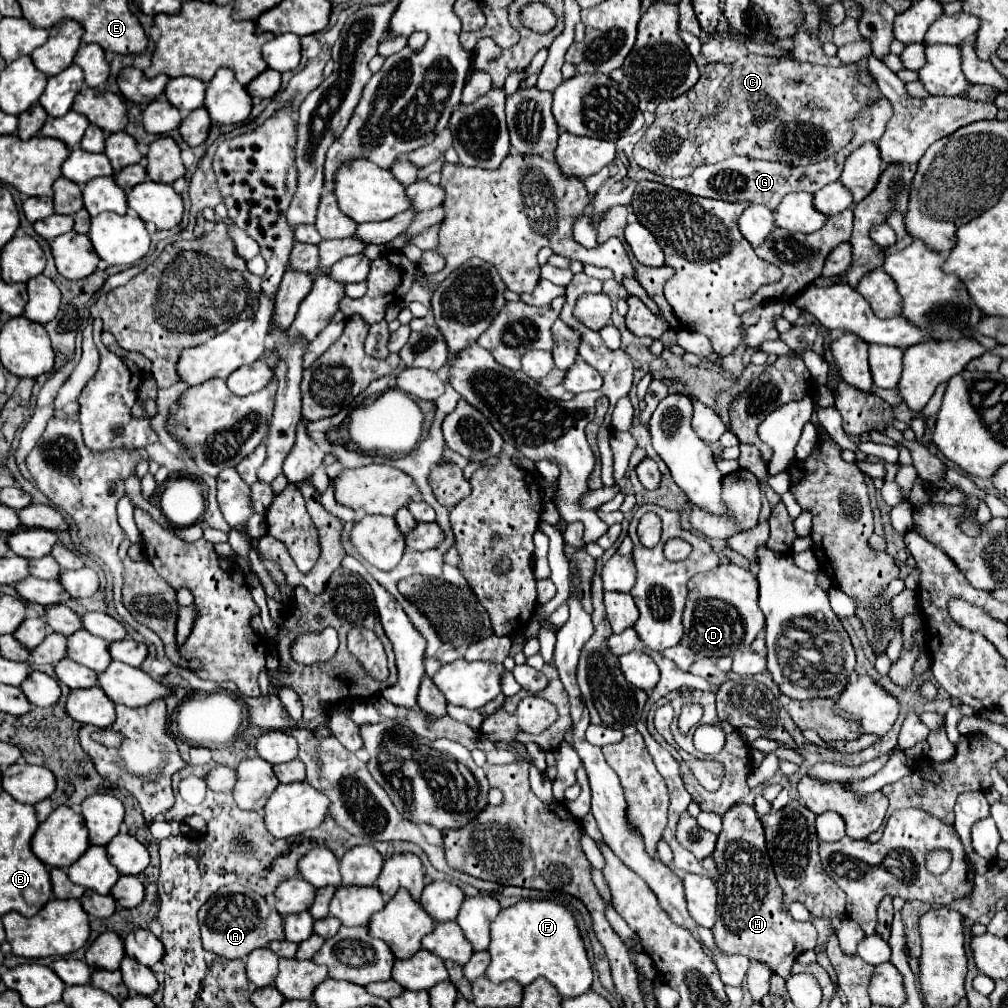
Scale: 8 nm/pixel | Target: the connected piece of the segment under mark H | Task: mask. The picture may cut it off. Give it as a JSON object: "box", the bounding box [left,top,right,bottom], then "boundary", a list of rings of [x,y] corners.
{"box":[712,804,818,978],"boundary":[[[736,804],[722,816],[722,822],[724,826],[712,854],[718,866],[718,910],[716,924],[712,926],[716,948],[726,954],[742,954],[764,962],[772,974],[788,978],[796,958],[816,948],[818,932],[810,920],[798,922],[784,910],[784,892],[772,870],[764,828],[754,808]]]}

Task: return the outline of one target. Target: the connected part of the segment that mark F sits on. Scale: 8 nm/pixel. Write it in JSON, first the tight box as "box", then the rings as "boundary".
{"box":[486,900,592,998],"boundary":[[[522,900],[498,914],[490,924],[490,966],[486,978],[494,984],[516,980],[526,986],[536,978],[550,980],[562,998],[574,998],[588,992],[592,984],[592,966],[580,938],[574,916],[550,900]]]}

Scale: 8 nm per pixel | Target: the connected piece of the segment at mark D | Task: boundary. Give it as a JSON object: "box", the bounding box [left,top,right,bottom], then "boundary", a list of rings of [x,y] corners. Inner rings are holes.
{"box":[682,564,764,656],"boundary":[[[720,564],[710,572],[692,576],[688,580],[688,600],[682,624],[682,642],[698,656],[732,656],[736,650],[748,648],[758,632],[764,630],[764,614],[758,608],[756,576],[736,564]]]}

